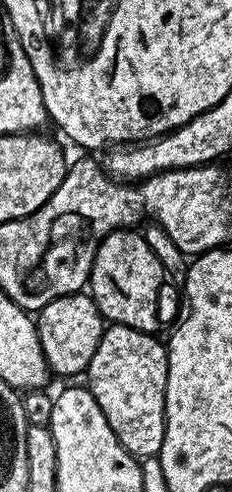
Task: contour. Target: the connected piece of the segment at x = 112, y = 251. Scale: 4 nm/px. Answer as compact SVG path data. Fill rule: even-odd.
M131 227L114 229L96 247L89 296L95 300L99 314L111 325L124 325L142 333L154 334L161 325L159 292L162 291L163 285L165 286L165 276L162 265L149 249L142 232Z

